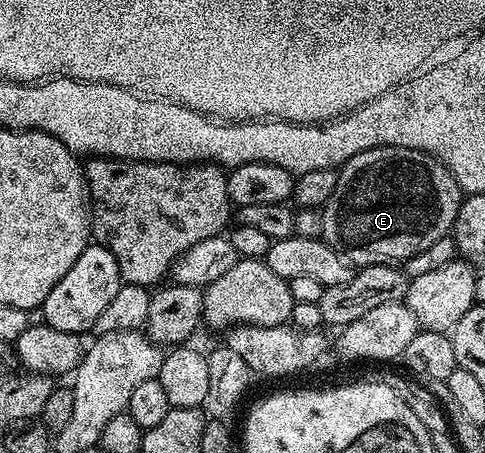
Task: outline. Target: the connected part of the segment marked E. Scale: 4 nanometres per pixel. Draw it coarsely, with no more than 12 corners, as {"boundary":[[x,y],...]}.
{"boundary":[[350,157],[323,240],[359,269],[451,232],[462,192],[434,157]]}

